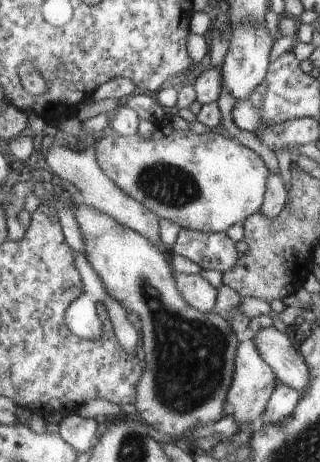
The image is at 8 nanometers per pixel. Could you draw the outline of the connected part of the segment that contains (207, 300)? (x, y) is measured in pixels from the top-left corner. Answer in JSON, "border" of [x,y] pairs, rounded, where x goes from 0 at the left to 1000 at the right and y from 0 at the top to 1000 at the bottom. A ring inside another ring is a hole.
{"border":[[[550,593],[553,619],[581,652],[619,673],[656,680],[678,660],[684,623],[650,613],[625,593]]]}

